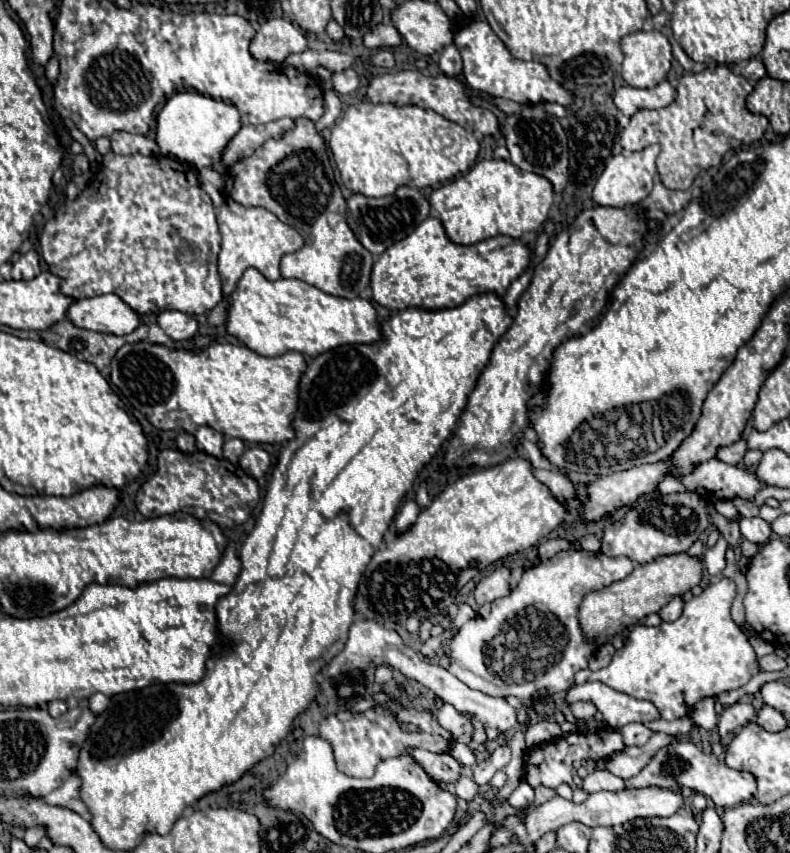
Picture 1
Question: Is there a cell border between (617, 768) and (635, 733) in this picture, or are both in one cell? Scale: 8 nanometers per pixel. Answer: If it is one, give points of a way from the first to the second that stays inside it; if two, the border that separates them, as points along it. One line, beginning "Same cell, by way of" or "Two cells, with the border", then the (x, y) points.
Two cells, with the border (626, 746), (642, 747), (643, 745), (647, 744), (647, 741), (654, 735), (654, 732)

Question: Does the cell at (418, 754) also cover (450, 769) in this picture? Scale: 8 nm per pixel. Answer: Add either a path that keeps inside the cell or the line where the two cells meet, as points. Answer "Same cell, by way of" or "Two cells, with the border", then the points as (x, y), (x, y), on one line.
Same cell, by way of (444, 774)

